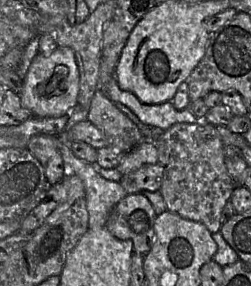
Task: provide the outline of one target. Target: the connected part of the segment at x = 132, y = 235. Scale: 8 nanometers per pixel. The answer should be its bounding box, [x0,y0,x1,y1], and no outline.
[105,194,156,256]

